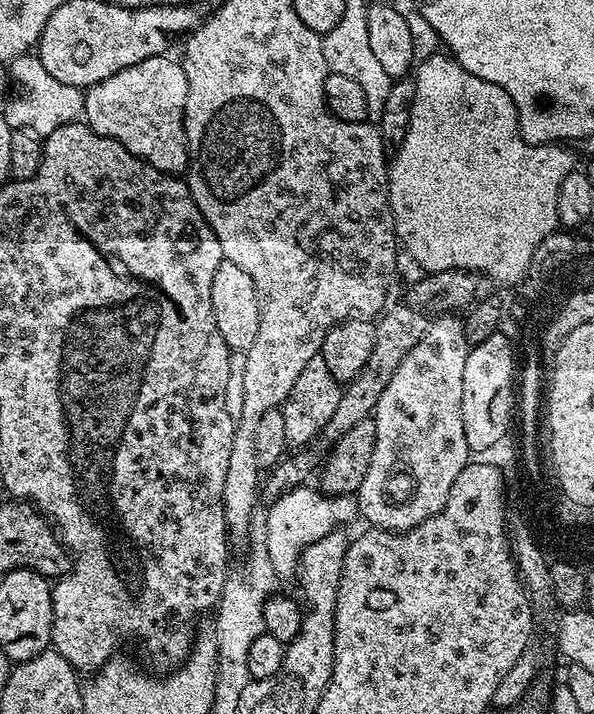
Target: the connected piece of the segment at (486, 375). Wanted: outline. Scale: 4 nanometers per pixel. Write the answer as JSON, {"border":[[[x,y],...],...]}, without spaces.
{"border":[[[500,330],[489,335],[489,342],[481,345],[476,352],[468,350],[466,358],[466,370],[462,370],[462,430],[466,430],[466,446],[469,453],[484,452],[487,448],[495,449],[503,435],[506,435],[505,427],[510,426],[508,407],[511,404],[511,352],[504,340],[500,340]]]}

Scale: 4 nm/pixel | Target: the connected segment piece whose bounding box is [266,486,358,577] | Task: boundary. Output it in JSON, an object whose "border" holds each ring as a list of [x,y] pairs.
{"border":[[[301,486],[275,499],[276,504],[268,512],[268,556],[267,563],[288,576],[295,577],[300,567],[300,555],[314,542],[337,531],[340,524],[357,519],[358,509],[355,495],[330,496],[323,491],[315,492],[312,486]]]}

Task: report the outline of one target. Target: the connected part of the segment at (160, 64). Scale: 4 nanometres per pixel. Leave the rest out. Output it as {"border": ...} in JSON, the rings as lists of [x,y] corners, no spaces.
{"border":[[[171,55],[146,58],[129,68],[118,70],[110,78],[93,84],[84,92],[83,119],[89,128],[111,140],[117,140],[130,154],[142,158],[159,172],[180,174],[188,167],[188,143],[184,129],[184,107],[188,97],[188,83],[184,65],[179,59],[171,60]]]}

